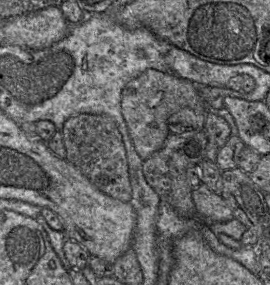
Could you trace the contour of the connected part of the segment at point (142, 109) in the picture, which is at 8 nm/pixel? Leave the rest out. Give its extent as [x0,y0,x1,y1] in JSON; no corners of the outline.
[121,69,210,160]

